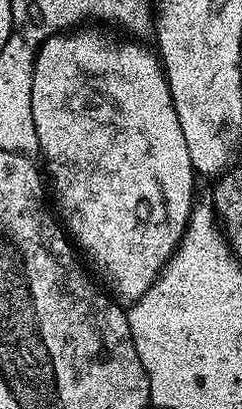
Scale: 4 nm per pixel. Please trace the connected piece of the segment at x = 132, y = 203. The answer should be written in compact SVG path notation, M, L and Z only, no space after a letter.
M81 26L72 34L54 34L41 43L36 56L33 57L33 77L31 78L29 101L35 122L39 156L45 159L44 167L51 181L52 195L53 192L57 195L58 209L56 208L56 211L63 221L64 231L71 237L80 255L86 261L89 259L93 263L92 271L98 277L101 275L105 279L104 287L118 301L132 302L143 298L143 294L147 294L147 290L157 280L158 274L165 269L165 263L171 259L183 238L185 228L189 224L189 215L193 213L195 207L195 199L193 200L195 173L191 154L187 154L187 141L183 139L183 130L179 126L179 114L175 114L175 102L171 102L171 90L165 77L165 69L161 67L156 51L152 47L144 48L136 39L120 40L119 37L112 36L109 32L100 32L97 28L100 27Z

